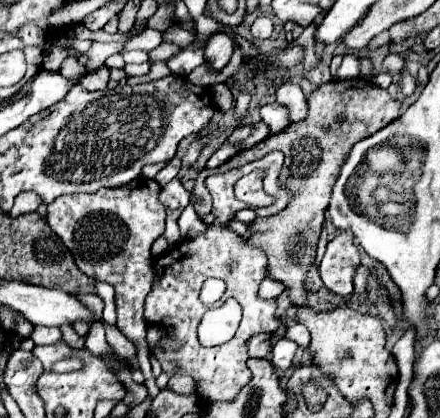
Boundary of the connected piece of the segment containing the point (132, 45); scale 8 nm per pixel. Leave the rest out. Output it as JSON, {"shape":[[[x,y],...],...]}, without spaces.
{"shape":[[[146,28],[138,36],[127,42],[126,46],[121,51],[121,54],[129,50],[143,50],[150,52],[160,45],[160,43],[162,43],[162,32],[152,28]]]}

